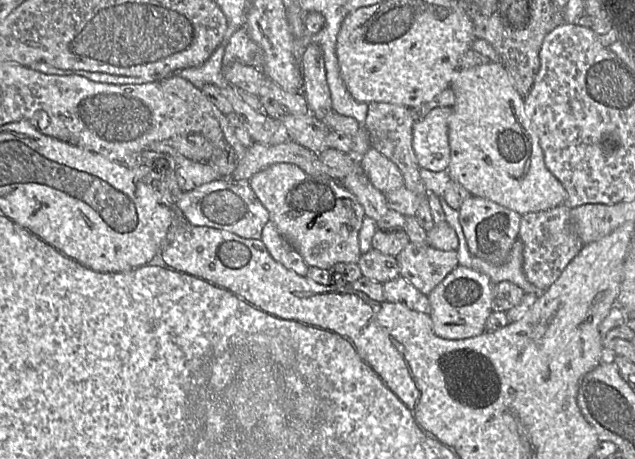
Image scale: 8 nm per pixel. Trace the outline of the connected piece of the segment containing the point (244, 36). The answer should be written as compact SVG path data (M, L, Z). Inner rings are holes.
M245 26L238 28L224 47L223 74L224 69L235 62L263 70L263 51L250 38Z

